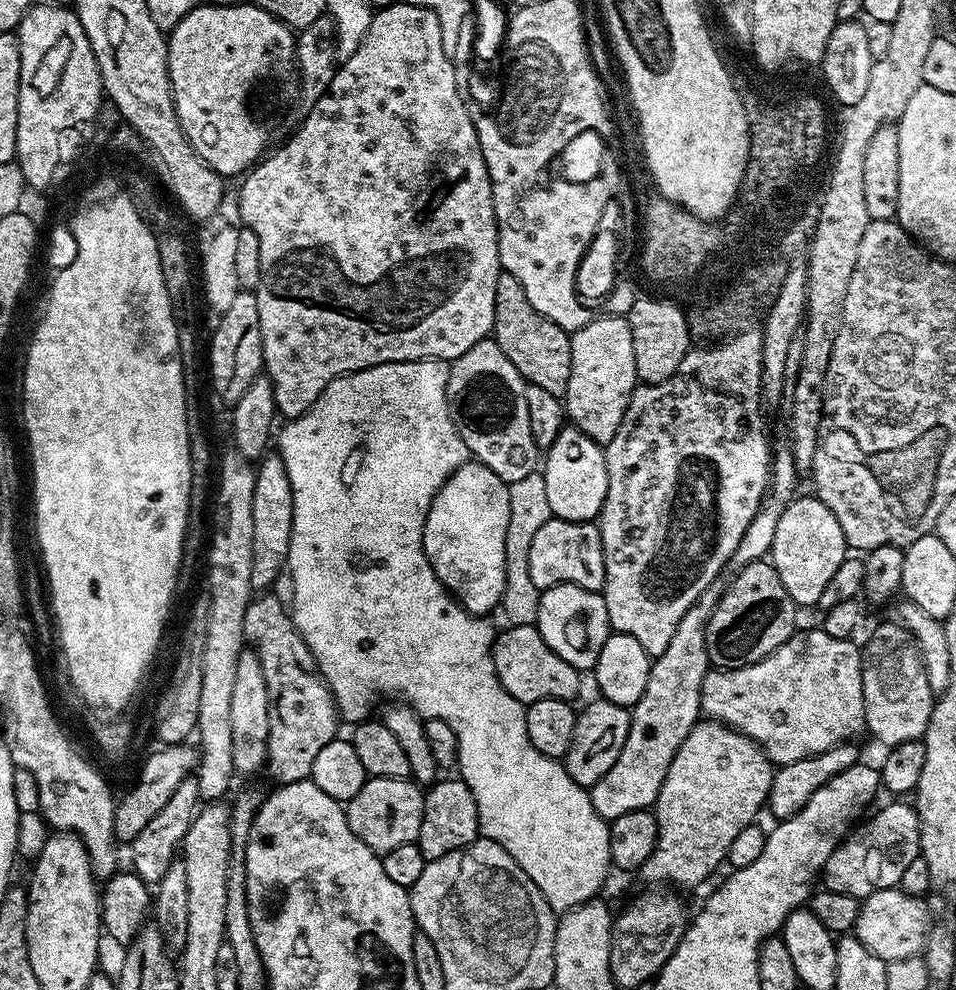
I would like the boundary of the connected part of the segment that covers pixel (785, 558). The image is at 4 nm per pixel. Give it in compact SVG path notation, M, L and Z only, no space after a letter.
M800 494L782 510L782 518L778 518L770 562L774 570L778 570L778 578L782 578L782 586L786 586L786 594L790 594L794 603L816 606L822 598L822 590L826 590L826 582L830 582L830 577L838 566L842 566L849 552L838 518L834 518L832 511L815 495Z

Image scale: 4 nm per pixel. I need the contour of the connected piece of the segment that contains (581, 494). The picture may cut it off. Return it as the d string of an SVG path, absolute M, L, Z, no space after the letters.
M565 426L558 438L546 449L542 460L542 471L546 478L546 494L550 510L558 520L570 522L592 522L597 519L606 502L606 462L604 448L594 443L582 430Z

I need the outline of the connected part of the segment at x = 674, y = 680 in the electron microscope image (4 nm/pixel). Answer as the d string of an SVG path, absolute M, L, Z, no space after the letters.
M723 579L710 582L694 606L682 614L682 622L678 622L678 630L674 630L670 646L666 646L666 650L652 660L650 678L646 678L646 690L642 690L642 698L638 698L638 702L630 709L632 721L626 746L622 746L618 762L614 762L614 766L610 766L610 770L606 770L604 777L590 790L594 810L598 810L603 820L611 822L630 811L651 809L655 805L662 782L666 782L666 770L670 770L670 762L674 762L674 754L678 754L682 742L686 742L701 719L700 691L710 670L706 626L725 587Z

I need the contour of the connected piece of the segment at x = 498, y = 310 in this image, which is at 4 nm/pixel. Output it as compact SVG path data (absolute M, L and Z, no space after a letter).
M501 271L498 278L498 290L494 298L494 326L492 336L502 354L514 362L514 370L522 374L528 384L542 386L549 394L561 398L570 386L570 354L572 338L566 329L560 328L550 318L538 314L534 306L530 306L530 298L526 298L526 290L522 290L522 282L514 278L514 274Z

